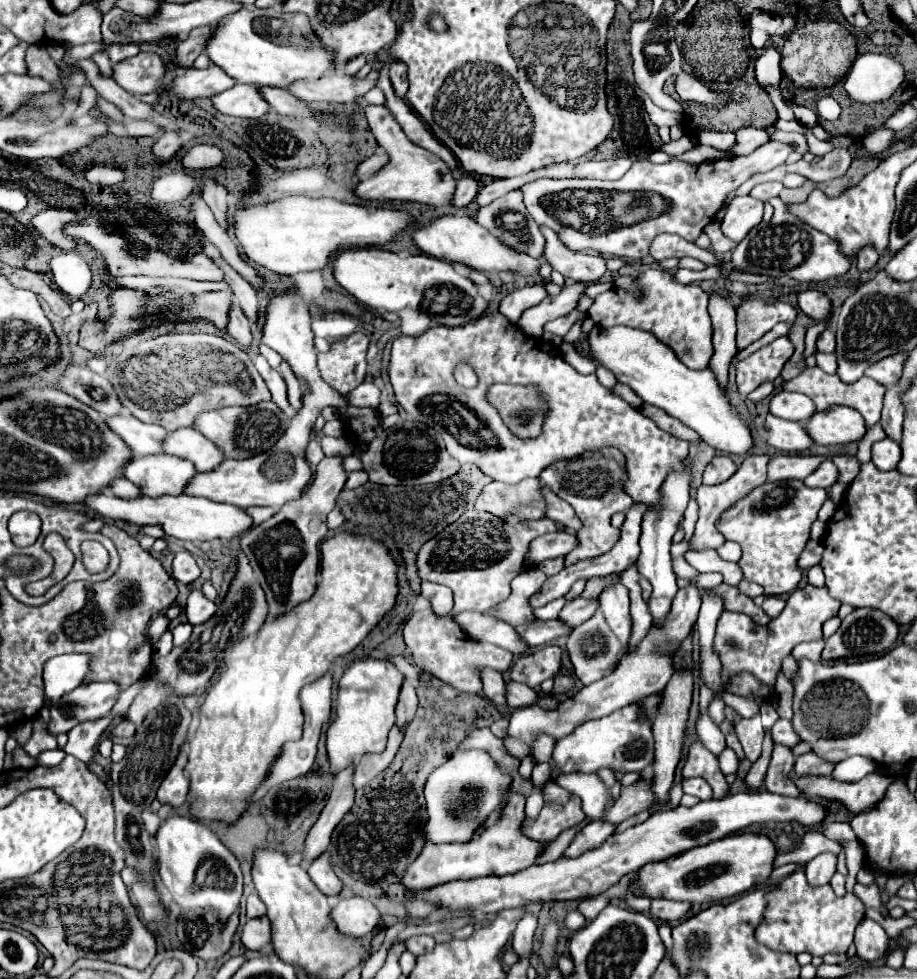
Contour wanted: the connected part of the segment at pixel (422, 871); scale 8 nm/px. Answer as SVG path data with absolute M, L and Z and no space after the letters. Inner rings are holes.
M513 794L507 802L507 806L501 812L501 818L487 826L477 838L465 844L431 844L425 842L421 854L409 864L405 870L401 882L409 892L429 890L435 886L441 886L451 880L473 880L481 876L503 876L503 874L515 874L523 868L529 868L535 858L541 852L541 842L529 840L521 834L521 816L523 816L523 804L525 796Z

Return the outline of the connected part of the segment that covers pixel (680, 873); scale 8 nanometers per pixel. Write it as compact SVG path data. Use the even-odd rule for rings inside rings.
M731 834L723 840L691 848L677 858L651 862L639 868L639 878L631 884L631 892L645 894L649 898L685 900L685 902L719 902L743 892L749 892L757 884L765 884L773 872L777 846L765 834Z

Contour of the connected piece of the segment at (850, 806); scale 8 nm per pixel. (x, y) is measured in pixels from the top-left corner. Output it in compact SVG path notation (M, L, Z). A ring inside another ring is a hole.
M791 772L791 780L797 784L797 788L801 792L829 798L829 800L839 800L847 806L847 810L857 814L857 812L871 808L871 804L877 804L883 798L883 794L893 778L881 776L881 774L869 774L863 780L849 784L849 782L837 782L833 778L823 778L823 776L797 778Z

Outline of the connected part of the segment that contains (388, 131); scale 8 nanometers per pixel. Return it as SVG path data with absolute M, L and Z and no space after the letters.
M365 104L363 110L365 110L365 116L369 120L369 126L371 126L379 146L387 150L389 162L377 176L361 180L355 186L355 194L363 200L377 200L377 202L413 200L413 202L429 204L435 208L449 206L451 196L455 194L457 180L451 176L451 170L447 168L447 164L443 164L443 160L439 160L433 152L427 152L427 150L419 148L417 144L411 144L411 140L407 140L403 128L397 124L395 116L389 112L387 106Z

